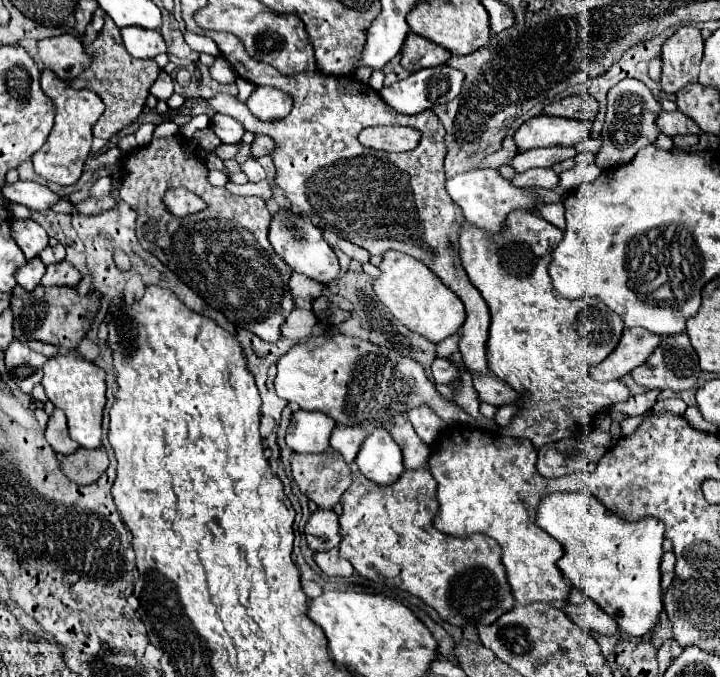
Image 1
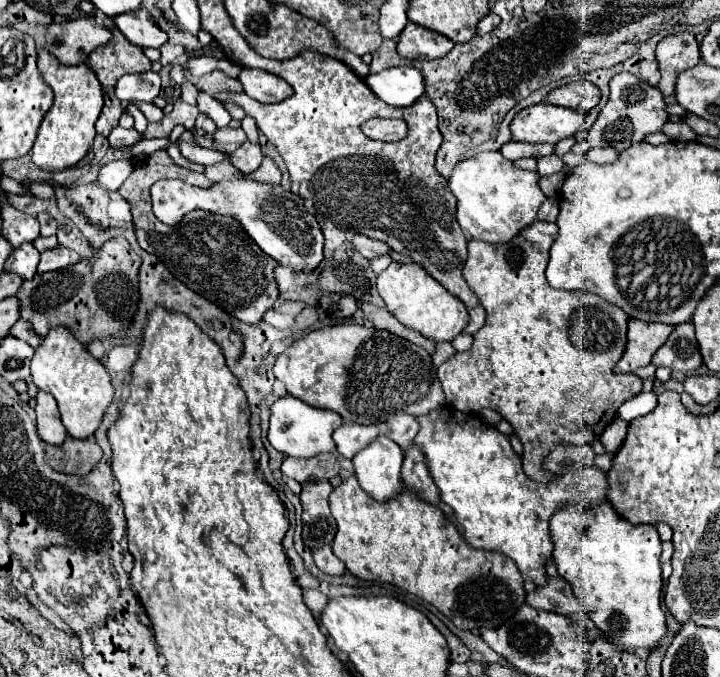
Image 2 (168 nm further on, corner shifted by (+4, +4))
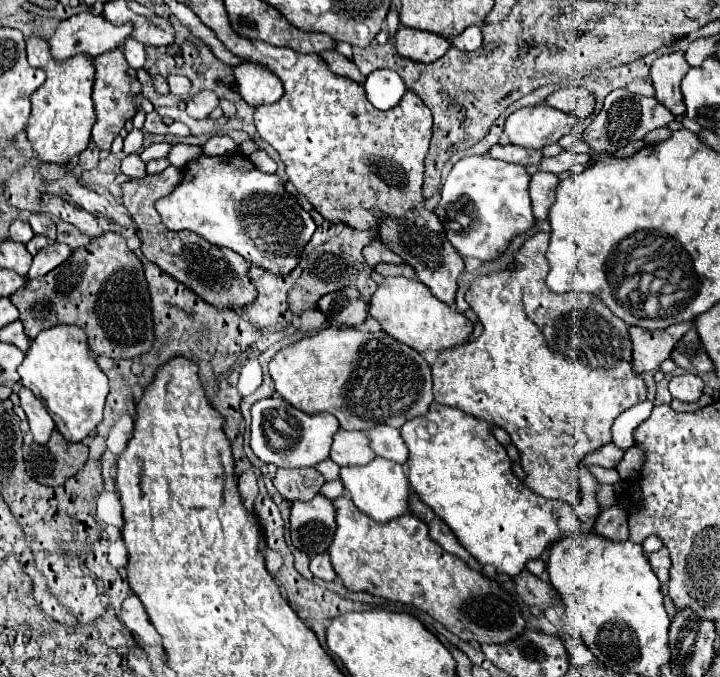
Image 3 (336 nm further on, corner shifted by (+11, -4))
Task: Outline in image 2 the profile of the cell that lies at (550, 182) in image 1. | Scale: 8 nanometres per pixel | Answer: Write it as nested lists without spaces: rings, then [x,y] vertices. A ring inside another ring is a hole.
[[[551,154],[551,156],[545,156],[545,158],[537,160],[537,172],[539,172],[539,176],[557,174],[559,170],[563,170],[563,162],[559,160],[557,154]]]

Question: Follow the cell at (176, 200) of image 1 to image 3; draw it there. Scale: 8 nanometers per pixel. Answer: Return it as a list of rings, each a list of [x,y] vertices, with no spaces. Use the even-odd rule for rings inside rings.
[[[242,152],[222,156],[198,156],[182,168],[182,182],[172,194],[156,202],[162,222],[170,230],[192,230],[216,246],[240,254],[276,276],[294,270],[300,254],[312,238],[316,224],[300,206],[294,194],[288,194],[278,174],[264,174]]]

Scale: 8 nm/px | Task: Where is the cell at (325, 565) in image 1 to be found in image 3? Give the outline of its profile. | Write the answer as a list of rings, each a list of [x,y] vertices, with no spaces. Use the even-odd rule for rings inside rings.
[[[328,552],[316,554],[316,556],[310,560],[310,570],[312,570],[312,574],[314,574],[316,578],[322,578],[322,580],[326,580],[326,582],[336,580],[336,572],[334,572],[334,568],[332,568],[332,564],[330,564]]]

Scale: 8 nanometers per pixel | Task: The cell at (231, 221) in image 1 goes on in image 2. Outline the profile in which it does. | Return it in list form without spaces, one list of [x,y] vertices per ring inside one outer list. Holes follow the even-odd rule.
[[[157,150],[147,158],[145,164],[135,166],[131,176],[121,184],[119,194],[131,204],[139,246],[157,256],[177,280],[199,296],[211,300],[245,324],[259,324],[263,314],[271,310],[279,298],[277,280],[273,276],[277,260],[271,260],[271,256],[267,256],[247,236],[247,232],[243,232],[243,226],[233,216],[201,216],[201,220],[183,220],[175,226],[159,222],[151,210],[149,188],[163,178],[179,178],[199,188],[209,188],[213,184],[205,178],[205,174],[177,166],[169,158],[167,150]]]

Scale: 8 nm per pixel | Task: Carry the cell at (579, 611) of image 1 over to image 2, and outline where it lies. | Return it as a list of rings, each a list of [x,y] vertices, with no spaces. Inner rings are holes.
[[[549,576],[547,586],[537,588],[535,592],[527,594],[527,604],[539,610],[551,610],[551,612],[559,612],[565,616],[573,616],[581,612],[579,598],[573,594],[571,584],[567,584],[559,576],[557,578]]]

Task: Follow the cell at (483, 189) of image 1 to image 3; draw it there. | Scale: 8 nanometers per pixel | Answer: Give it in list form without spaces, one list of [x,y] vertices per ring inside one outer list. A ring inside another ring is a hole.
[[[488,154],[458,160],[440,190],[442,198],[434,210],[456,252],[482,262],[496,260],[514,236],[528,232],[534,220],[528,184],[530,174],[520,164],[494,160]]]

